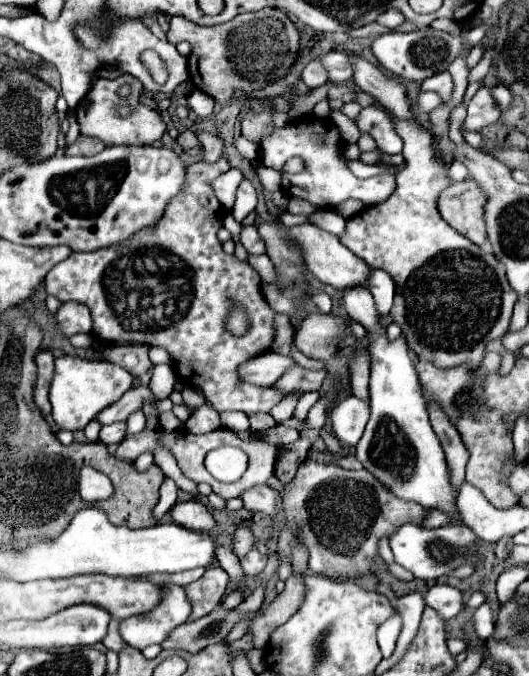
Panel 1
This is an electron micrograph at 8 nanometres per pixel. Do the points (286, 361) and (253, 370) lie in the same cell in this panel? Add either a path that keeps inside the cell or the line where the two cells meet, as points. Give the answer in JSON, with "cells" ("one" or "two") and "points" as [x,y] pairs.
{"cells":"one","points":[[269,365]]}

